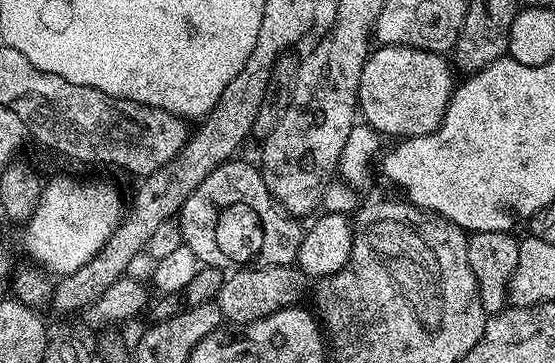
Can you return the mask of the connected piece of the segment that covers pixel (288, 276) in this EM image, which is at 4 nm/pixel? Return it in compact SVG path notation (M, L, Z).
M243 266L232 271L224 279L217 297L217 303L224 321L231 324L248 324L263 320L277 310L296 307L299 300L309 292L309 277L297 266Z

